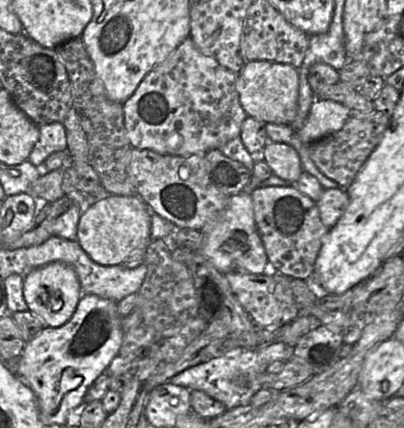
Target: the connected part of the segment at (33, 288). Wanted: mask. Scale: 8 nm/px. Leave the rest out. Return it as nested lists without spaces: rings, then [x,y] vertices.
[[[51,262],[23,277],[23,296],[28,310],[43,320],[48,327],[67,323],[76,311],[82,289],[75,270],[62,262]]]

